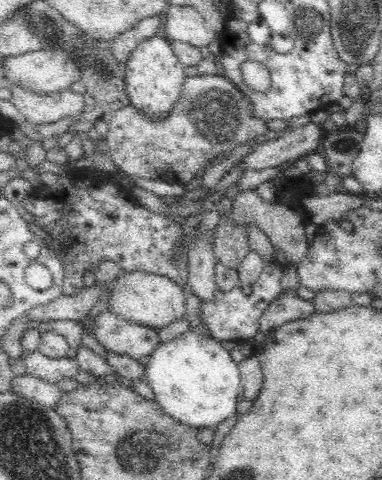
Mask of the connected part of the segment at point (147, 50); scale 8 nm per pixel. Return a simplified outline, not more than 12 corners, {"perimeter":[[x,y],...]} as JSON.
{"perimeter":[[162,32],[124,65],[129,105],[151,120],[178,102],[185,66]]}

